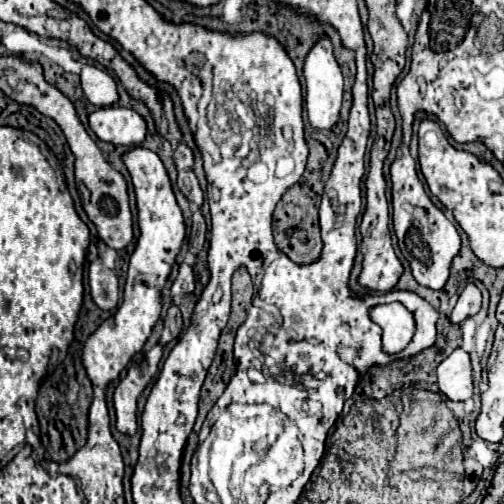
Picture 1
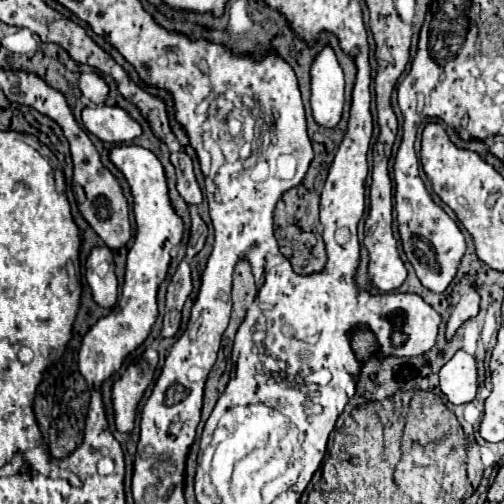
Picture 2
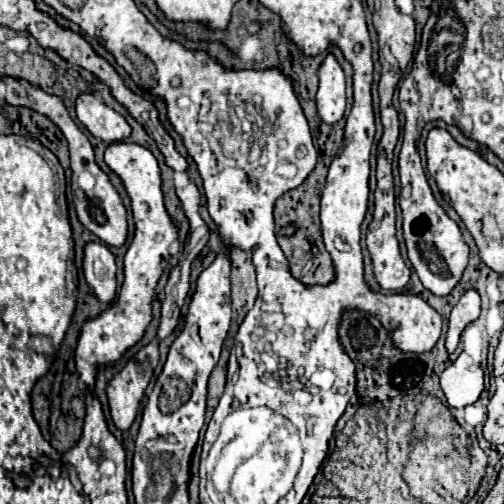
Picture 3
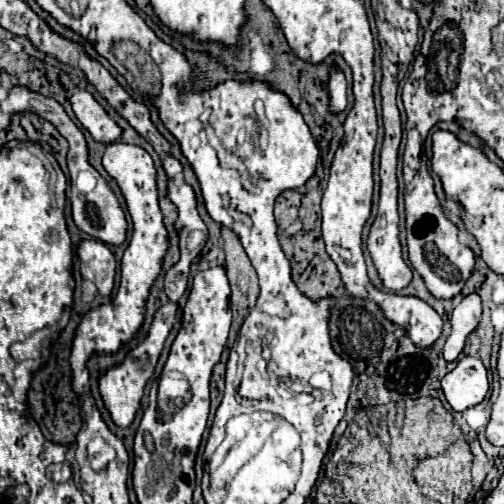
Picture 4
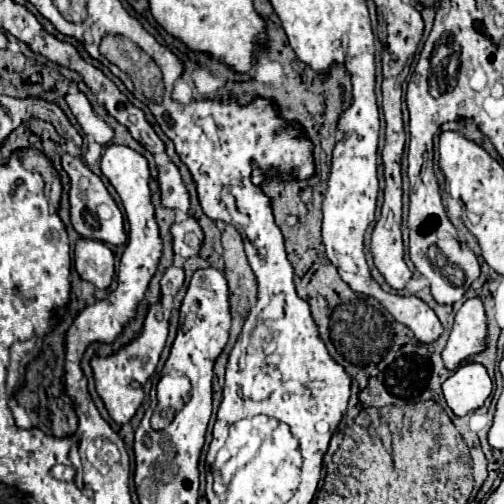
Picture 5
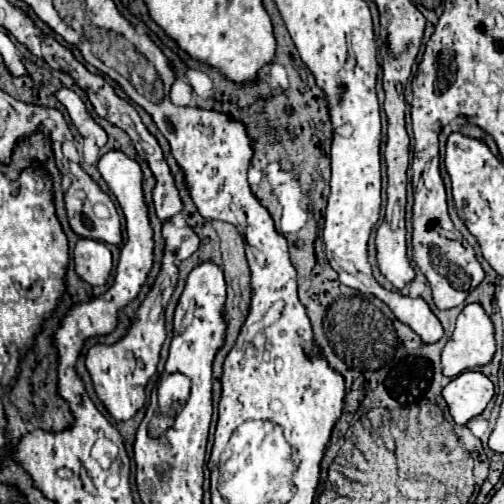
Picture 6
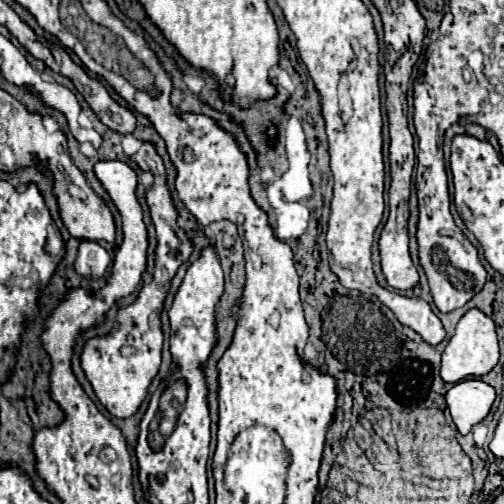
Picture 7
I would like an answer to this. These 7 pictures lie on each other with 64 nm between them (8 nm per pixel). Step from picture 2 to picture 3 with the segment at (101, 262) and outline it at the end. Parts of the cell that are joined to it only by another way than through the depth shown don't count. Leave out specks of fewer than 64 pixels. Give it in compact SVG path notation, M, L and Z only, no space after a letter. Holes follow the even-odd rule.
M88 242L82 262L84 278L94 294L103 303L112 303L116 297L116 264L114 254L100 242Z

